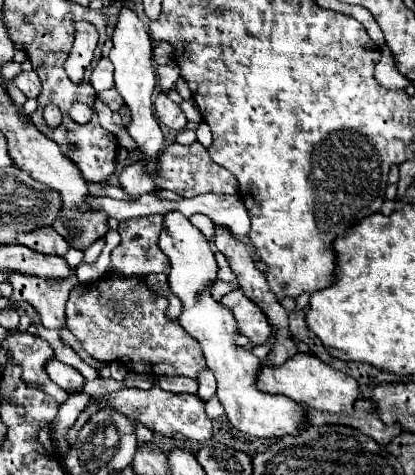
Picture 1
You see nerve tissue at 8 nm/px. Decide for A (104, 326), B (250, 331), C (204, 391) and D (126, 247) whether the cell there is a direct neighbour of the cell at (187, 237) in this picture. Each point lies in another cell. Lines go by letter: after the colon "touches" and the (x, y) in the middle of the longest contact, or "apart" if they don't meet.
A: touches (196, 340)
B: touches (231, 316)
C: touches (215, 378)
D: touches (160, 247)

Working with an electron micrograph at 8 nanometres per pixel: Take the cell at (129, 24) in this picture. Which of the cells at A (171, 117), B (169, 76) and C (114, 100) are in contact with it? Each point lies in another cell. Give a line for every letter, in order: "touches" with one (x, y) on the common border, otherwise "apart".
A: touches (154, 112)
B: touches (156, 75)
C: touches (119, 93)

